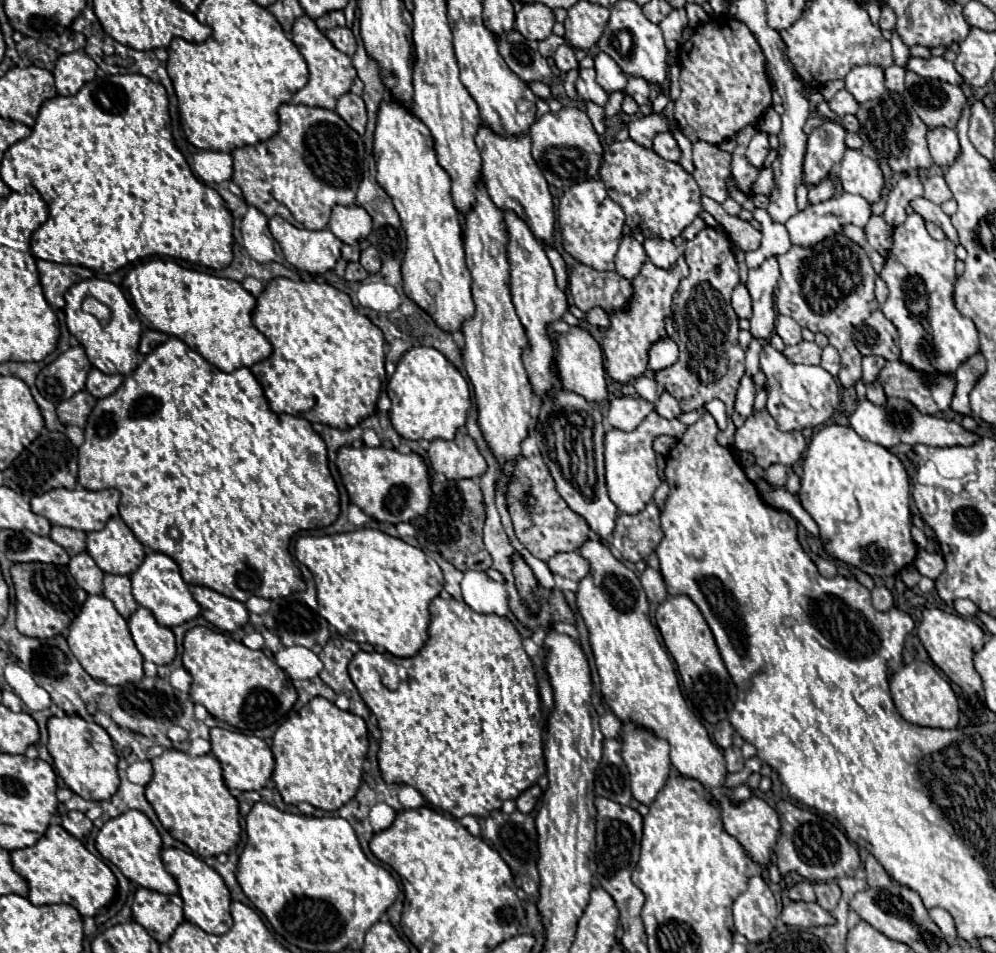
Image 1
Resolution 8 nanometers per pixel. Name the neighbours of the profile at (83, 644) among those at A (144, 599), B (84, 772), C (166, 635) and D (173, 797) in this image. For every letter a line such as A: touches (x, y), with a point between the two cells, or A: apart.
A: apart
B: apart
C: touches (133, 641)
D: apart

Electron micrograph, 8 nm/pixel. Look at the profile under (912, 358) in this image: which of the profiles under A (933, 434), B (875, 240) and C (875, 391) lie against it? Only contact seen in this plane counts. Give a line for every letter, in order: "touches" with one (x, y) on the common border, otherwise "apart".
A: apart
B: touches (891, 243)
C: apart

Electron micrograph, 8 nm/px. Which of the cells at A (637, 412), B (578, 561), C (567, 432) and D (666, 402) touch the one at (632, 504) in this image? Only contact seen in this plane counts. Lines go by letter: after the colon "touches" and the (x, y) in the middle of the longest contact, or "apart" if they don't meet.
A: touches (634, 428)
B: apart
C: touches (604, 473)
D: touches (662, 416)

